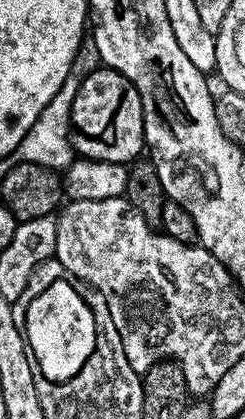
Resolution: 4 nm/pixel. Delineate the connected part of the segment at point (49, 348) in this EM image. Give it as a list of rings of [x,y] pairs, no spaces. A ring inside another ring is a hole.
[[[60,280],[60,284],[52,284],[48,292],[40,292],[40,296],[36,296],[36,300],[27,307],[27,317],[22,331],[28,347],[38,354],[38,367],[42,371],[68,372],[80,366],[78,363],[80,340],[84,336],[92,336],[92,328],[80,330],[80,322],[88,320],[88,316],[92,316],[92,300],[84,300],[84,296],[76,296],[68,280]],[[76,316],[80,316],[82,320],[76,320]]]

